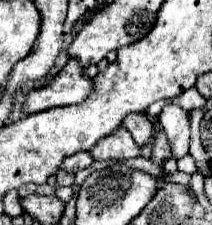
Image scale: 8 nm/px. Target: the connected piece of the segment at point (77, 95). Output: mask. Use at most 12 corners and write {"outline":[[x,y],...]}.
{"outline":[[71,58],[49,84],[27,92],[29,116],[79,104],[93,82]]}

